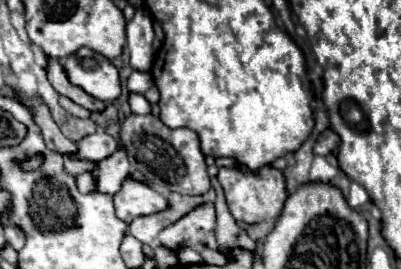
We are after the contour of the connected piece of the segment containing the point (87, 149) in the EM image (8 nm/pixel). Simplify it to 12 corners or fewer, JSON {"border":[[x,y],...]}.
{"border":[[108,133],[78,141],[80,159],[102,161],[118,149]]}

